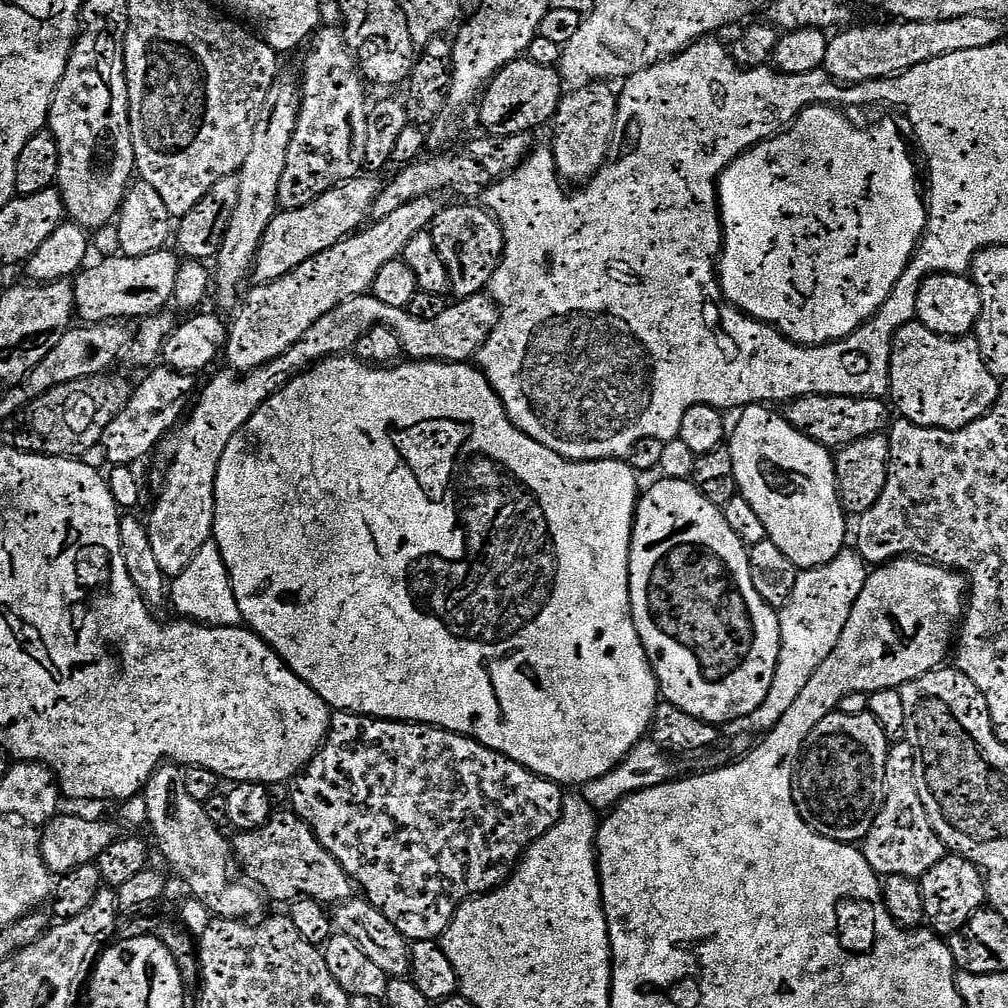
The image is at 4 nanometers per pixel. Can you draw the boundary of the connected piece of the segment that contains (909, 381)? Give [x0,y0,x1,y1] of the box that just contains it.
[890,324,1001,428]

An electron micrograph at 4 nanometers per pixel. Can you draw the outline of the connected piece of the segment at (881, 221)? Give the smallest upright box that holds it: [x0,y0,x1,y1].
[717,108,928,344]

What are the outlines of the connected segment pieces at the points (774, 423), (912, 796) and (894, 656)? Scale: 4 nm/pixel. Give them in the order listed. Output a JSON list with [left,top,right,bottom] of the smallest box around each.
[[726,404,850,570],[862,742,946,877],[796,558,965,713]]

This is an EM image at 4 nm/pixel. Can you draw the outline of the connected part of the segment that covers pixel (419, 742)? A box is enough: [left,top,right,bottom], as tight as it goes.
[291,711,564,941]

